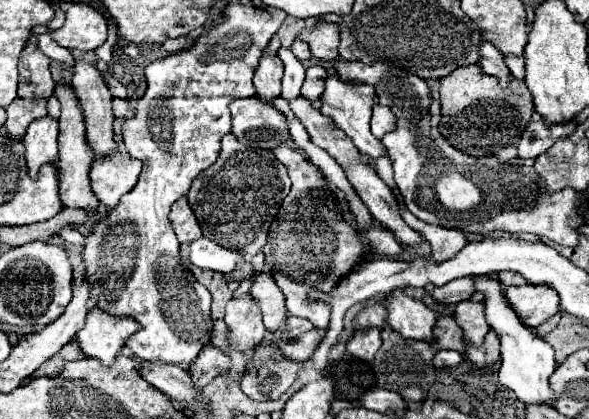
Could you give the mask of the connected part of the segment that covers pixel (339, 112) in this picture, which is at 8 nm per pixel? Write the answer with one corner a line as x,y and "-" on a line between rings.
329,75
325,79
325,91
321,95
321,101
323,101
321,111
325,115
329,115
335,121
335,125
347,133
347,137
353,139
359,153
363,153
371,159
379,159
379,157
387,155
385,145
379,139
375,139
370,131
373,103
375,103
375,89
371,85
367,85
367,83
361,83
361,85
345,83
337,75

